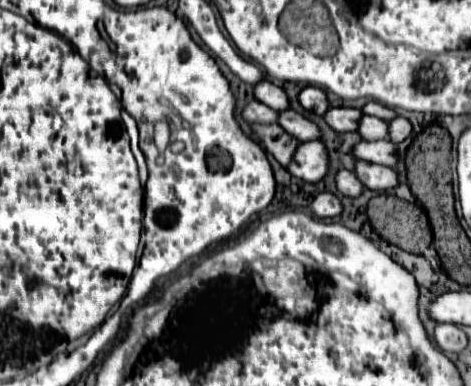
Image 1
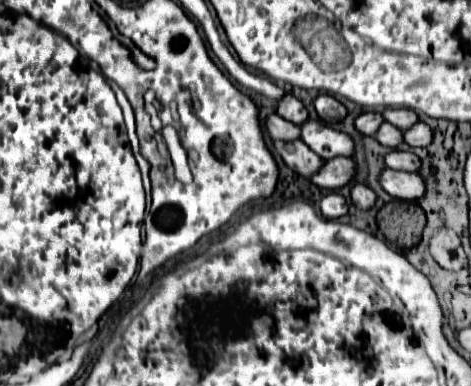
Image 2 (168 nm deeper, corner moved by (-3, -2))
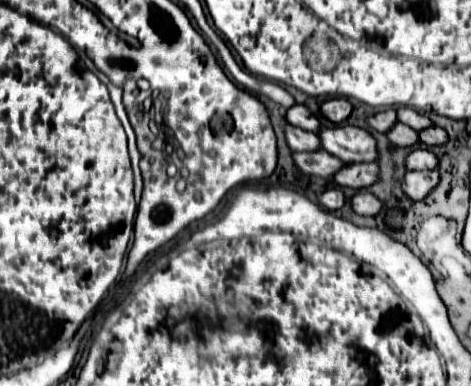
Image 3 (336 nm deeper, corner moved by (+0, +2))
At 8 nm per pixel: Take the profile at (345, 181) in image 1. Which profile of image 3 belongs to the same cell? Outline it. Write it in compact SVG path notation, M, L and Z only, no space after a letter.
M359 190L353 198L351 198L351 206L357 214L363 214L363 216L375 216L383 204L379 198L375 198L369 190Z

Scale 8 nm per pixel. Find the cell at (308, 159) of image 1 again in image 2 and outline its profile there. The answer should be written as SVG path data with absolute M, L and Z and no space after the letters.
M332 158L324 162L324 168L316 176L312 176L312 182L320 188L338 190L346 186L356 174L356 162L352 158Z

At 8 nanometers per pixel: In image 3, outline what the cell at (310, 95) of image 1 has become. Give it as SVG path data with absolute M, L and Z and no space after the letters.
M329 98L329 100L321 102L319 110L333 124L339 124L339 122L343 122L351 114L351 104L345 98Z

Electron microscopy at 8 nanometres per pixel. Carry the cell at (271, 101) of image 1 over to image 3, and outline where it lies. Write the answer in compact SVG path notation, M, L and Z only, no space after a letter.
M293 104L287 110L287 122L297 126L297 128L309 130L309 132L317 132L319 130L319 120L303 104Z

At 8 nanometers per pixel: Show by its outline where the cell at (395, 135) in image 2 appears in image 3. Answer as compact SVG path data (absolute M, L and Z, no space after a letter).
M395 122L395 126L387 132L387 138L393 146L411 146L415 144L419 138L417 138L417 132L401 122Z

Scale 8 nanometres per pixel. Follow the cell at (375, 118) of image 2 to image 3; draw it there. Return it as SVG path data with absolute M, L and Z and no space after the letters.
M393 108L387 110L387 112L379 112L379 114L371 116L371 118L367 118L369 126L375 128L377 132L387 132L395 124L395 120L397 120L397 114L395 114Z

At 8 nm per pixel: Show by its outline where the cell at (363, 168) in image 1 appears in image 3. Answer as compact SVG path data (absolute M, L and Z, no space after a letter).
M419 170L419 172L407 172L403 178L403 192L411 200L423 200L439 182L437 170Z

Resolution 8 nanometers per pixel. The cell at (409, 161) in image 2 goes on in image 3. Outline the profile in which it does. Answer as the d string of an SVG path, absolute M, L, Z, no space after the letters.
M413 150L405 158L405 168L407 170L435 170L437 168L437 158L429 150Z

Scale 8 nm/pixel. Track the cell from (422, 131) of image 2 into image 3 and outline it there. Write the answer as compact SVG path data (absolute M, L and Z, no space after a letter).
M431 126L431 128L425 128L425 130L419 130L419 140L427 146L445 144L447 142L447 132L437 128L437 126Z

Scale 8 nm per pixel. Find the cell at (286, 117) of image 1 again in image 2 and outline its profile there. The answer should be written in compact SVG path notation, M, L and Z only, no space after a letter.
M314 120L302 124L300 130L302 140L324 160L330 160L334 156L354 156L354 140L340 130Z

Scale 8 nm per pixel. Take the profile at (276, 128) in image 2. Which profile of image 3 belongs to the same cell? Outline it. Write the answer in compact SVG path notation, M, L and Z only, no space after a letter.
M291 124L285 126L285 140L287 140L289 148L295 152L319 150L319 136L315 132L307 132L307 130L301 130Z

